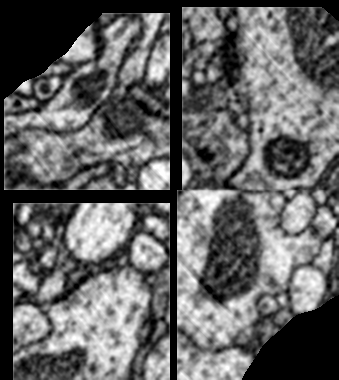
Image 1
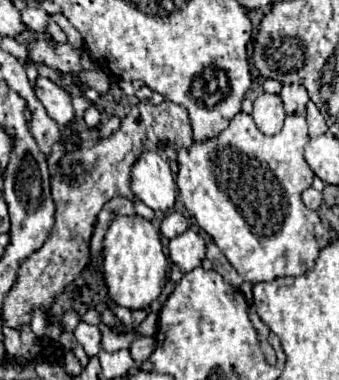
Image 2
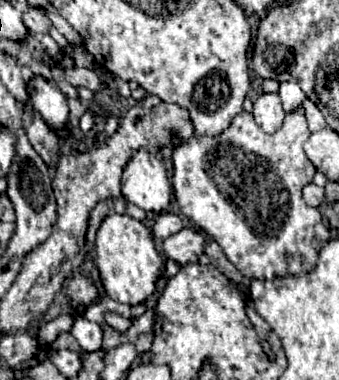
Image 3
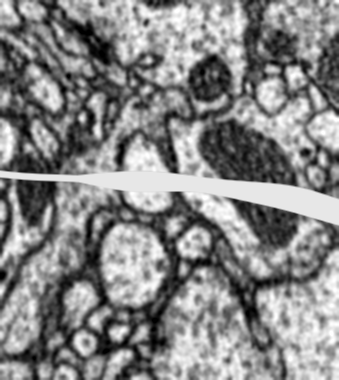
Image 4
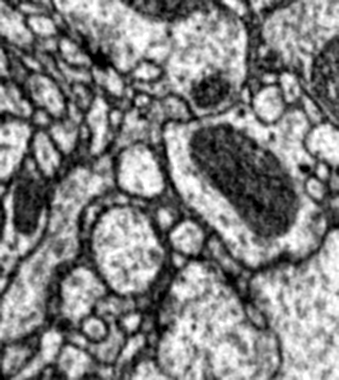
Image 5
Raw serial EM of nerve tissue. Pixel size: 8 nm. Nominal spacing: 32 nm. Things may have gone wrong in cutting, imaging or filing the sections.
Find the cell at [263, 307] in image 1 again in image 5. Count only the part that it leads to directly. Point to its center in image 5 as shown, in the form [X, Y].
[315, 188]

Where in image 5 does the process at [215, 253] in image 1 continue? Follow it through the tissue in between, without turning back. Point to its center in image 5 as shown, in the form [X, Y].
[242, 176]

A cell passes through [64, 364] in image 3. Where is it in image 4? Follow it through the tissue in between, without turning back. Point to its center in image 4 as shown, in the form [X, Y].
[67, 378]

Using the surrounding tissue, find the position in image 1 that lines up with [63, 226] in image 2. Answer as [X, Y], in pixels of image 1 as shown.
[78, 139]

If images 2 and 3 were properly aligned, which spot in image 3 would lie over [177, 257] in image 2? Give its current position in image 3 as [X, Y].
[172, 255]

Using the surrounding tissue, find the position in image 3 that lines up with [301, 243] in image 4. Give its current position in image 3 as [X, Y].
[297, 233]

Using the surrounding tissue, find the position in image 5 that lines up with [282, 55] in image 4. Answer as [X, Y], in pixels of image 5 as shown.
[276, 66]

